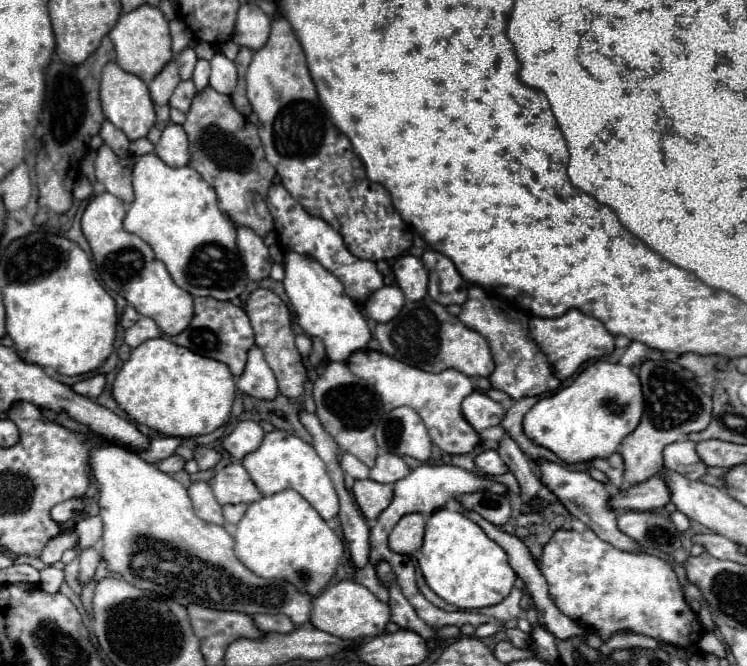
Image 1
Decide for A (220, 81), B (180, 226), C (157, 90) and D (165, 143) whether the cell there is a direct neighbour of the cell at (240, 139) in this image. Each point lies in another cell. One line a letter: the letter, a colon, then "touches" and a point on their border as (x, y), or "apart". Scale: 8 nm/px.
A: touches (218, 90)
B: touches (215, 194)
C: apart
D: touches (188, 143)

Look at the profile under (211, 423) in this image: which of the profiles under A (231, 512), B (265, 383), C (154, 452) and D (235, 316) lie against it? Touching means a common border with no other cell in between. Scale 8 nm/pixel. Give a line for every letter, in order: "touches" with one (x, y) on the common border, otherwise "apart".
A: apart
B: touches (235, 385)
C: touches (170, 436)
D: touches (203, 354)

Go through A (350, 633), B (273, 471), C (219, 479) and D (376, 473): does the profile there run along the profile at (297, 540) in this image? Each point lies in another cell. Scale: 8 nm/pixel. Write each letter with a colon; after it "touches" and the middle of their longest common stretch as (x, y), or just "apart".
A: touches (323, 589)
B: touches (303, 498)
C: touches (255, 500)
D: apart

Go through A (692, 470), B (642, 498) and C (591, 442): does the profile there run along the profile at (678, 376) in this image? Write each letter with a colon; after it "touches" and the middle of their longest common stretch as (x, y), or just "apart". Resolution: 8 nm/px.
A: touches (663, 449)
B: touches (641, 481)
C: touches (642, 410)

